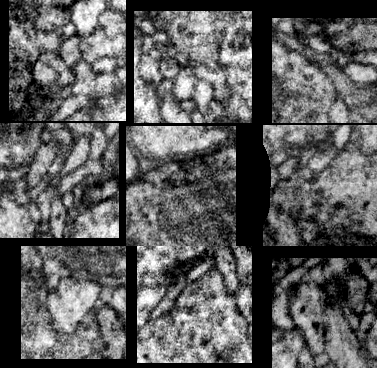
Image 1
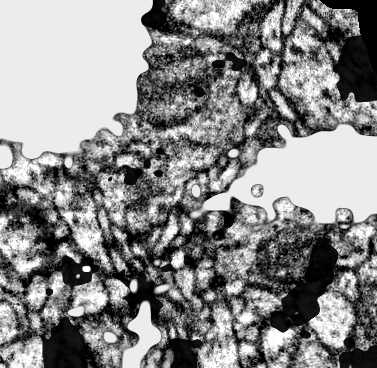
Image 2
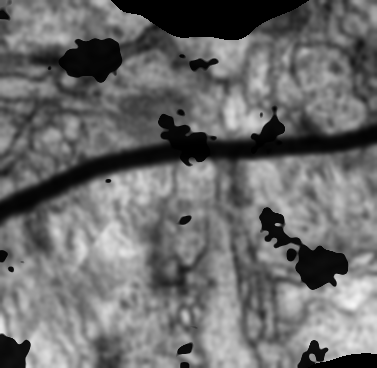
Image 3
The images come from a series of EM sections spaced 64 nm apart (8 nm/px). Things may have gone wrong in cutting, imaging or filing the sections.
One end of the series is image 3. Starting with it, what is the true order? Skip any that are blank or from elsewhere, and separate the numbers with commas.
3, 2, 1

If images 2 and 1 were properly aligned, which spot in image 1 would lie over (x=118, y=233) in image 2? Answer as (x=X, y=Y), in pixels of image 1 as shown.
(x=13, y=104)

